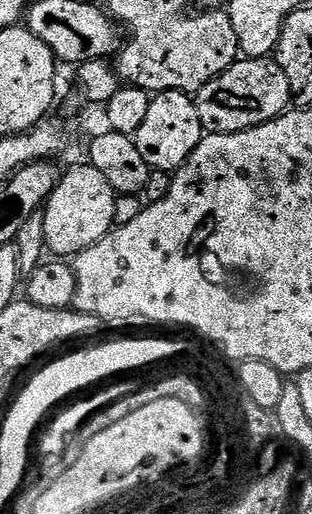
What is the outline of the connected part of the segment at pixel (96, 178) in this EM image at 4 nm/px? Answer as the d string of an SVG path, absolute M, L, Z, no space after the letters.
M82 164L71 167L66 174L64 171L43 207L48 253L53 256L75 256L106 238L115 226L115 204L118 197L117 191L111 188L111 184L107 184L99 168Z

